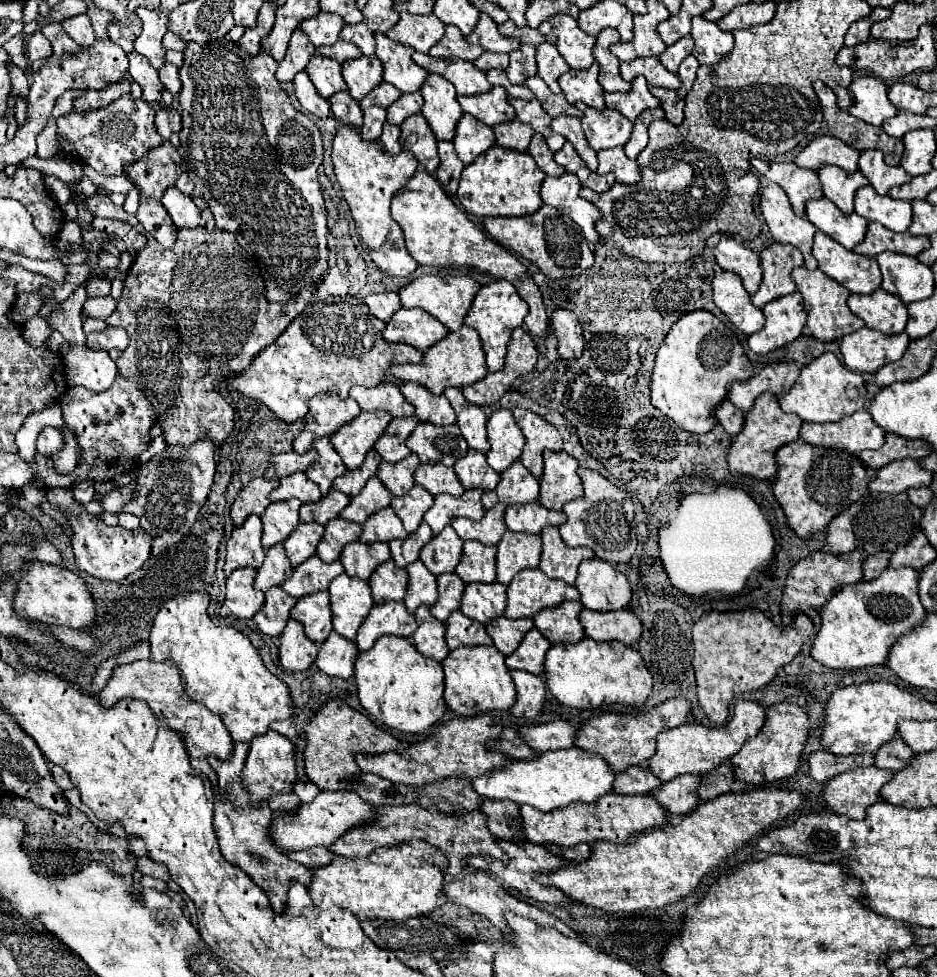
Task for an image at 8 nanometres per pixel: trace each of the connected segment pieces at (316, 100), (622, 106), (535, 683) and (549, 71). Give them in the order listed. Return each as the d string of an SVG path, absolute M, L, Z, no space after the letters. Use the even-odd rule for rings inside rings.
M300 71L294 77L294 89L296 89L296 97L302 105L302 109L306 109L308 113L314 113L318 117L328 117L330 115L330 103L328 99L320 97L316 87L312 85L310 77L306 71Z
M636 77L628 92L605 92L604 101L608 109L620 111L630 121L634 121L644 109L660 107L660 101L648 91L648 83L644 77Z
M510 671L512 679L516 683L516 703L510 709L516 717L534 719L542 707L544 707L544 695L546 695L546 683L542 677L536 677L528 671Z
M542 43L536 47L536 59L538 59L538 75L544 79L544 83L554 91L560 93L558 77L562 73L568 73L570 67L564 61L564 57L558 53L554 43Z

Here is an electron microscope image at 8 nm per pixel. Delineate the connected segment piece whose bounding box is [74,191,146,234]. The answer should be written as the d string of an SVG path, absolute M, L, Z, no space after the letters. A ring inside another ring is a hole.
M100 191L100 193L96 193L94 197L88 197L88 199L82 199L82 197L74 195L74 201L76 201L78 205L84 205L84 209L88 209L88 211L92 213L92 217L127 221L138 230L140 230L142 227L141 232L143 234L146 233L135 215L126 213L126 211L121 206L114 205L110 197L108 197L106 193L102 193L102 191Z

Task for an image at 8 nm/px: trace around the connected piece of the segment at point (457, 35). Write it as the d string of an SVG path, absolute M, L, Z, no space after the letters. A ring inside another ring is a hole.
M448 25L444 37L428 53L432 57L458 57L464 61L474 61L476 57L482 55L482 51L482 47L468 43L462 31L458 31L458 27Z

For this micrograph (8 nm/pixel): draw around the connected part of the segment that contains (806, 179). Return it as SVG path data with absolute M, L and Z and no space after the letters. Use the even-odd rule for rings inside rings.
M762 161L756 163L760 175L766 175L770 183L780 185L798 217L804 215L804 205L810 199L822 197L822 185L818 173L812 169L802 169L796 163L776 163L776 161Z

